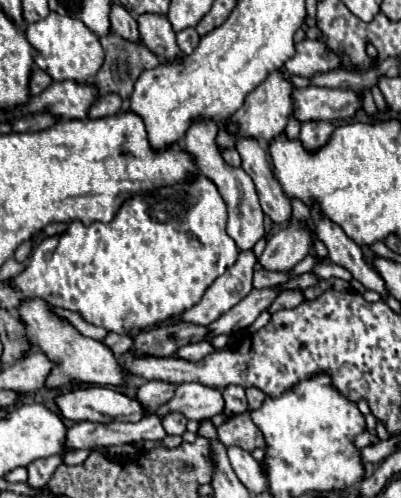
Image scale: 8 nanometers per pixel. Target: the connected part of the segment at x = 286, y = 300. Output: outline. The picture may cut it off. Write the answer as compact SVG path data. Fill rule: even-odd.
M294 288L292 292L282 292L282 294L272 302L272 306L268 308L268 312L274 314L274 312L278 312L278 310L284 310L286 306L298 306L298 304L302 304L302 302L304 302L304 292L298 290L298 288Z

